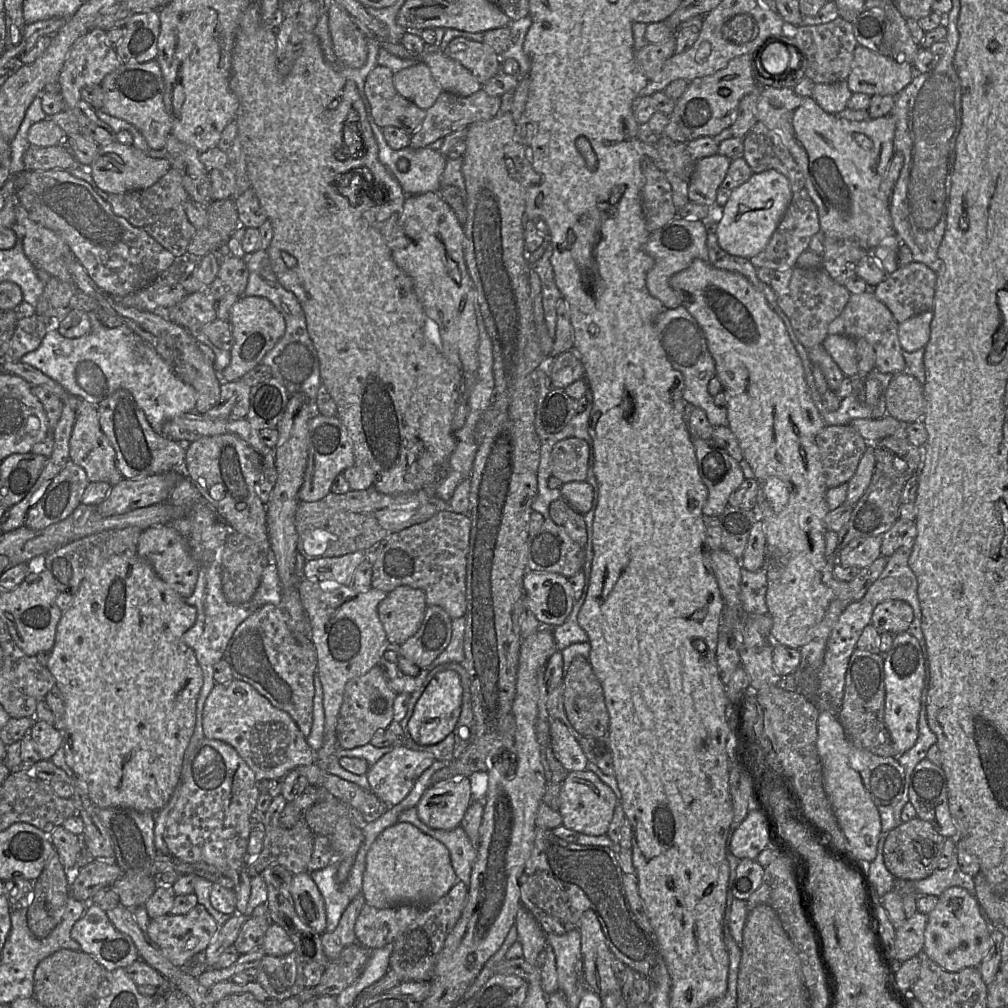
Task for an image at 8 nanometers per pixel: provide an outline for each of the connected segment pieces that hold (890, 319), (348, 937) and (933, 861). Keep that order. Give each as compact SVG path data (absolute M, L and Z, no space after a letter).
M868 289L861 294L851 294L841 314L828 327L828 335L844 335L854 340L865 339L875 351L874 368L885 374L904 372L905 360L898 339L898 323L890 310Z
M358 894L344 910L336 929L320 935L323 950L330 960L336 959L346 946L358 943L355 922L365 904L365 898Z
M919 817L902 822L886 835L883 846L884 864L896 879L922 880L937 869L938 858L945 840L929 822Z

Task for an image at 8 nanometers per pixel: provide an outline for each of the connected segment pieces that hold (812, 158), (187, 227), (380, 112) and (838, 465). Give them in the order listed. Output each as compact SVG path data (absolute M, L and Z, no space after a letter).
M765 86L762 87L761 94L757 102L756 116L758 121L762 122L766 127L778 132L782 136L786 147L790 151L791 155L793 156L803 175L805 176L805 188L807 189L809 196L817 206L820 232L824 237L830 236L854 240L859 243L862 248L871 252L883 241L883 239L896 234L896 230L894 228L892 217L890 214L890 199L881 191L880 188L889 161L894 154L893 142L895 134L895 117L891 113L879 118L869 118L860 121L851 121L840 118L835 114L825 112L812 96L800 96L791 87L778 88L774 86Z
M170 168L155 184L140 190L109 194L107 202L114 213L125 218L133 226L142 228L176 258L185 257L196 228L188 219L185 203L190 198L185 190L180 173Z
M377 65L367 75L363 102L370 107L370 118L380 128L393 126L407 134L415 133L426 116L426 110L401 96L393 83L394 73Z
M850 425L825 426L815 441L820 452L827 488L847 484L869 446Z

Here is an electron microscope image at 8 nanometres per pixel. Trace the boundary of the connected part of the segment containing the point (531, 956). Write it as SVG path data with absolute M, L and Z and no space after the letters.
M523 906L517 912L514 925L523 950L523 958L530 964L537 965L538 954L546 946L546 934L534 919L532 914Z

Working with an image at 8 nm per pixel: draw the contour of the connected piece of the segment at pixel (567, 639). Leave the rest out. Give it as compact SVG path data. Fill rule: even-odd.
M591 567L588 573L585 574L584 588L581 597L574 601L573 609L567 618L567 620L553 629L553 635L556 640L559 651L562 651L566 647L580 642L588 642L589 637L587 633L580 627L578 623L579 611L585 601L586 594L588 592L590 584Z

